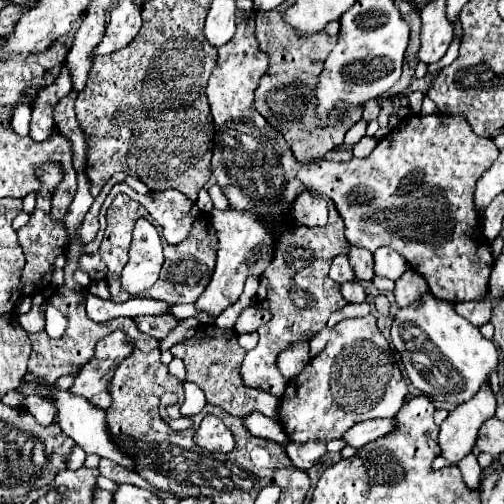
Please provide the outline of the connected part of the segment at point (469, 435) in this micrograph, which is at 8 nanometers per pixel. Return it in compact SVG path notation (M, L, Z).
M484 385L472 401L458 405L454 411L450 411L448 419L440 427L442 457L450 463L458 463L468 453L472 453L482 423L494 417L494 413L496 399L490 391L490 385Z

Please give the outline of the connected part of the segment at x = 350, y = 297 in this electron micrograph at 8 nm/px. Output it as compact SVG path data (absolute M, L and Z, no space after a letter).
M352 281L352 283L344 283L342 285L342 295L344 295L344 299L348 301L348 303L362 303L362 301L366 301L366 291L364 291L364 287L358 283L358 281Z

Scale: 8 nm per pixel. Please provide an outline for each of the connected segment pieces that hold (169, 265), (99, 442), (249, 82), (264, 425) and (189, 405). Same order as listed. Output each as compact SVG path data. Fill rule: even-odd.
M208 217L198 219L198 223L192 227L192 235L188 235L188 239L180 245L170 245L170 243L162 243L164 245L164 267L160 273L160 279L146 291L146 297L152 299L160 299L172 305L178 303L194 303L200 293L204 293L204 287L210 283L212 271L214 271L214 263L216 263L216 233L212 235L212 223Z
M56 387L52 389L52 395L48 395L48 397L44 397L44 399L48 399L48 401L54 403L54 407L56 407L56 419L54 419L54 421L60 425L60 429L62 429L68 437L72 437L86 453L96 453L96 455L100 455L100 457L106 457L106 459L118 463L120 467L124 467L124 469L128 469L128 471L136 471L136 467L138 467L136 459L132 459L130 455L126 455L126 453L114 443L114 439L112 439L112 435L110 435L110 429L108 429L108 421L106 421L106 411L104 411L104 409L92 405L92 403L90 403L88 399L84 399L82 395L74 395L74 393L70 393L70 391L60 391L60 389L56 389Z
M238 11L236 15L236 33L234 37L218 49L218 63L210 75L206 95L208 103L214 115L216 125L216 137L214 137L214 157L212 157L212 171L216 177L216 183L224 189L226 197L230 199L230 205L238 211L252 211L256 213L264 223L282 223L284 213L290 209L296 195L302 191L296 179L298 161L292 155L292 149L284 141L282 133L272 129L266 119L256 111L254 107L254 91L260 83L260 77L268 71L268 55L260 51L256 37L254 37L254 13Z
M252 413L252 415L244 417L244 425L248 427L248 431L252 435L258 435L258 437L270 439L270 441L278 441L278 443L288 443L288 435L286 435L282 423L268 419L266 415Z
M183 382L185 400L180 407L182 415L196 415L206 407L206 397L202 390L192 382Z

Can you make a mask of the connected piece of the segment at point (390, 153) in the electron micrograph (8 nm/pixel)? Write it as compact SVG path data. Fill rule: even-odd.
M408 115L406 119L402 119L402 123L392 129L392 133L388 137L384 137L378 147L364 159L358 159L358 157L352 157L350 161L344 161L344 163L336 163L336 161L326 161L326 159L320 159L320 161L314 161L314 163L308 163L304 165L300 171L298 171L298 179L312 191L316 193L322 193L326 197L330 197L334 203L336 203L336 209L338 213L342 215L344 223L346 223L346 239L350 241L350 245L354 247L362 247L362 249L368 249L368 251L376 251L378 247L392 247L394 251L398 251L414 271L418 271L426 281L428 281L428 287L430 287L430 293L436 295L438 299L446 299L450 303L458 303L458 301L478 301L482 299L486 293L488 293L488 279L490 279L490 271L492 271L492 265L494 265L494 257L492 257L492 249L490 249L490 243L488 239L484 239L484 233L480 231L480 215L476 211L476 205L474 205L474 189L476 189L476 181L484 175L486 169L490 169L492 161L498 157L498 147L494 145L492 139L486 139L486 137L478 137L468 121L464 117L452 117L452 115Z

